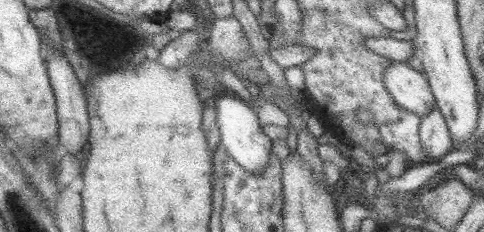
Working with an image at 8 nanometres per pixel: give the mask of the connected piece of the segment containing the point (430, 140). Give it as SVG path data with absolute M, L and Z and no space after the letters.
M438 108L421 117L419 139L423 154L422 160L420 163L407 161L407 168L417 164L439 162L444 155L455 149L444 115Z

